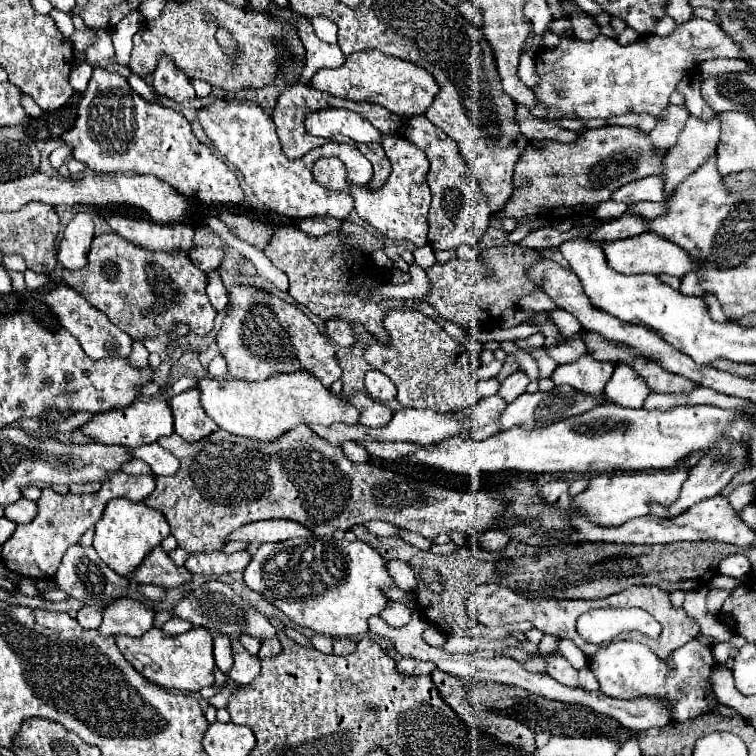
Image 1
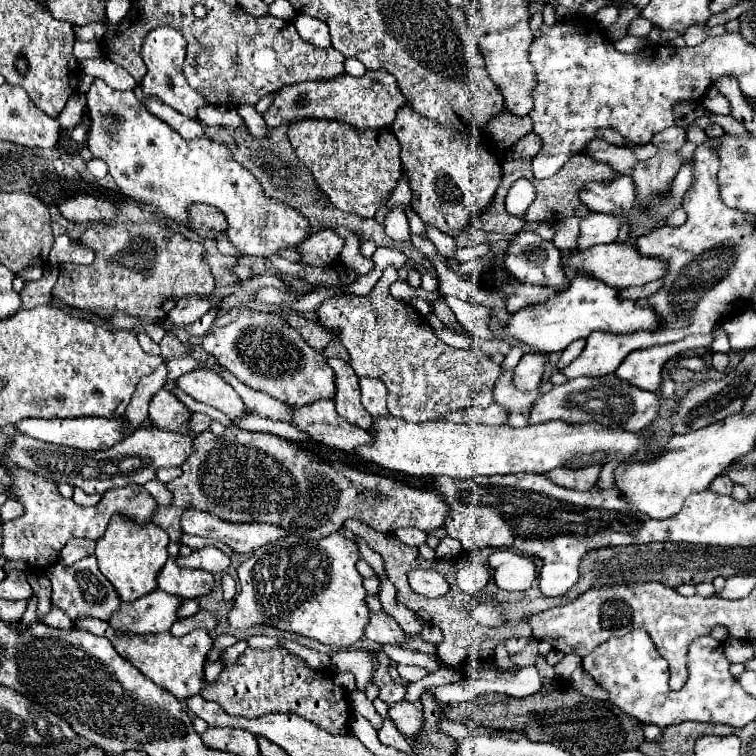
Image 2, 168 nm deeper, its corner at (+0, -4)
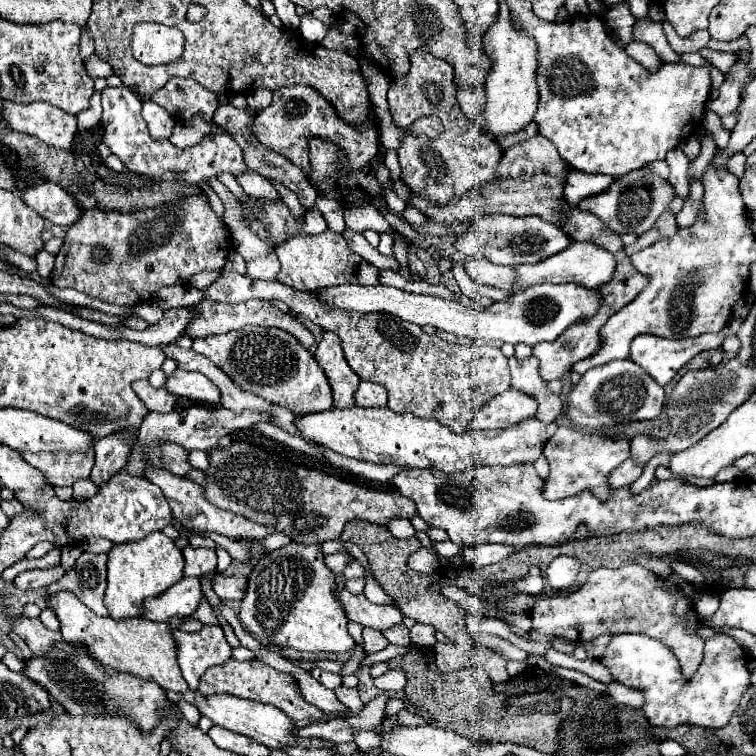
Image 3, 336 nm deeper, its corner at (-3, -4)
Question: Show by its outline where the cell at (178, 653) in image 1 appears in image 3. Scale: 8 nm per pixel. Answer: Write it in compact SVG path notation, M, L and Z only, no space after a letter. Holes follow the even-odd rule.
M61 590L57 592L57 596L51 594L47 598L47 606L55 612L57 620L61 622L61 634L65 636L65 640L83 644L93 656L97 656L97 660L103 666L131 676L139 676L143 680L157 682L165 690L189 690L185 680L181 680L181 670L177 668L173 636L169 636L171 626L167 622L151 622L147 618L125 618L119 622L109 616L97 616L89 608L85 608L85 604L81 604L79 598L69 590Z

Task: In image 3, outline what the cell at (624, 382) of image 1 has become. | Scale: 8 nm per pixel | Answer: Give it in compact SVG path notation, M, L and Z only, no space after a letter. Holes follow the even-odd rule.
M733 318L717 336L713 334L705 334L705 336L697 336L697 338L689 338L689 340L669 340L669 338L661 338L661 336L653 336L653 334L639 334L637 338L633 338L631 342L631 360L637 362L641 368L645 368L661 386L667 386L673 376L677 374L677 370L681 370L693 356L701 354L703 350L713 350L719 348L725 340L727 334L735 334L741 328L741 320Z

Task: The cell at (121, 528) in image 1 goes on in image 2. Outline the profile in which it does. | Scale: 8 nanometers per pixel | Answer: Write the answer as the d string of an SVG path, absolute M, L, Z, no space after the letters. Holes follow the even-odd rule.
M114 514L104 536L96 542L98 568L112 582L124 602L134 602L136 598L156 590L156 574L168 560L168 542L168 534L156 524L138 524L134 520L128 520L124 514Z

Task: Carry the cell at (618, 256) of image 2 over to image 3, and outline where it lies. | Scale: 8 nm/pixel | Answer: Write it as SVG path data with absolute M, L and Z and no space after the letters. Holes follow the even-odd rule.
M573 242L573 244L569 244L567 250L559 252L557 256L549 256L547 260L541 260L537 264L515 266L517 276L515 276L515 286L511 292L513 294L525 292L527 288L541 284L541 282L551 282L551 284L573 282L583 288L597 288L601 282L605 282L605 280L609 280L609 276L613 276L613 268L615 268L615 260L603 248L599 248L591 242Z

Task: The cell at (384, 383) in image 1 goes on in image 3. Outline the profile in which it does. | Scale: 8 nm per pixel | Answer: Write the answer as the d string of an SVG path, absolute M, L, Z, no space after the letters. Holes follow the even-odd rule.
M359 382L359 388L355 392L355 404L363 408L387 406L387 392L375 382Z

